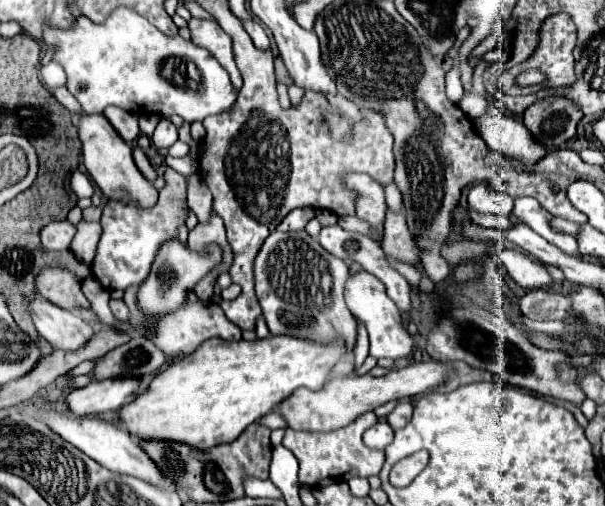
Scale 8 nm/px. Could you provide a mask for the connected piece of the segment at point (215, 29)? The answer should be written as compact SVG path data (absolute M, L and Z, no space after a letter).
M191 18L189 30L191 30L191 42L195 46L209 50L217 58L217 62L229 72L233 86L239 90L241 88L241 74L239 74L235 60L233 60L231 38L223 32L223 28L215 20Z

